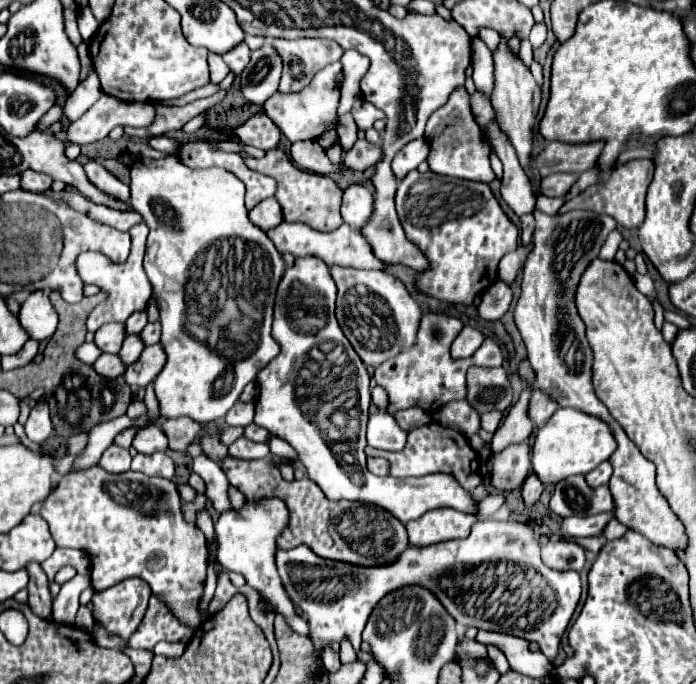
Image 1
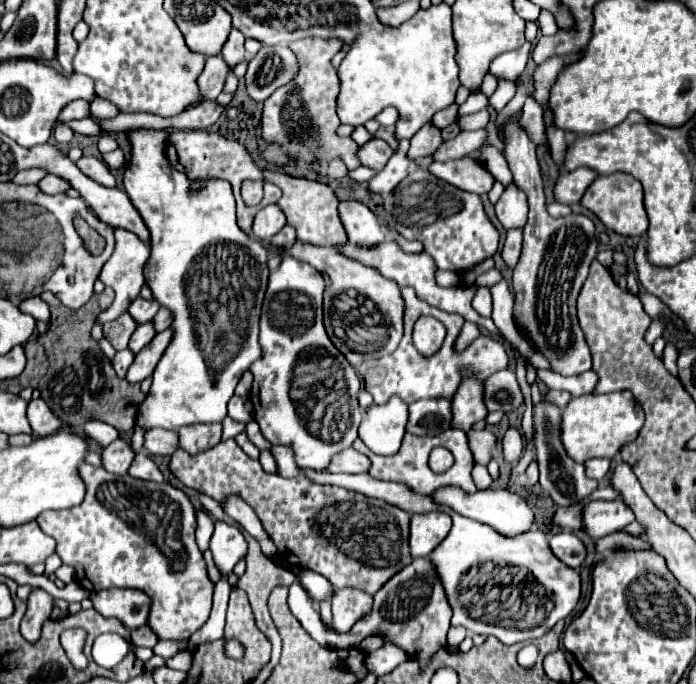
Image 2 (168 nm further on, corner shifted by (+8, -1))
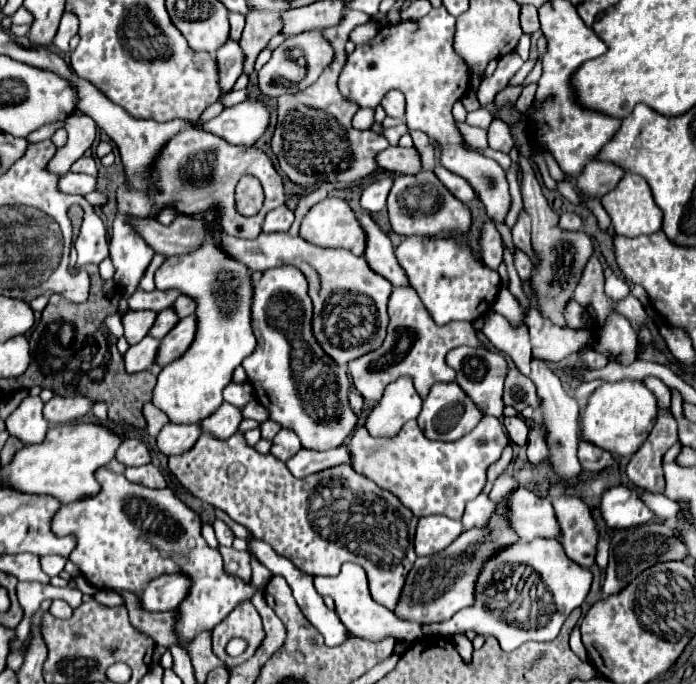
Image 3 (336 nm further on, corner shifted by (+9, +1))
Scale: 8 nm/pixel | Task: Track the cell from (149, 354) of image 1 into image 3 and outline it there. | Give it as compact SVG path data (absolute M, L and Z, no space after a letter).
M186 316L178 322L176 328L172 328L170 336L162 338L162 352L158 352L158 364L166 366L174 360L178 360L194 342L196 336L196 316Z

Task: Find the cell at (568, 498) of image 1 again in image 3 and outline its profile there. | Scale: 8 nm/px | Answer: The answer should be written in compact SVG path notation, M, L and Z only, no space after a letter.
M532 358L530 368L529 378L534 382L539 398L542 398L542 408L539 408L539 411L542 412L542 422L546 426L546 442L548 442L548 448L550 448L548 458L550 458L554 470L564 480L570 480L572 476L580 474L580 470L582 470L580 464L578 464L578 458L576 458L580 406L578 406L578 402L572 396L568 396L564 392L562 384L560 384L560 378L548 368L548 364L544 360Z

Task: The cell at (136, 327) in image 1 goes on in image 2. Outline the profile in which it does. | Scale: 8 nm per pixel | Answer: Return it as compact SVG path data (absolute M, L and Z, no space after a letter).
M137 298L133 304L131 304L131 308L129 308L129 314L133 316L133 320L137 322L137 324L145 324L145 322L151 322L153 320L153 316L155 316L155 312L159 310L159 304L153 300L153 302L147 302L147 300L143 300L143 298Z

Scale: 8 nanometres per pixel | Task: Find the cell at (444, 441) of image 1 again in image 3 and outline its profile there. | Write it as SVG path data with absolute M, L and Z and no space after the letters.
M482 416L478 426L456 442L428 440L416 420L402 426L394 438L374 438L362 424L348 440L352 468L358 474L374 480L380 488L394 492L418 518L444 514L454 520L460 520L466 502L474 500L482 492L486 484L486 470L500 458L506 446L510 446L510 440L502 422L494 416Z

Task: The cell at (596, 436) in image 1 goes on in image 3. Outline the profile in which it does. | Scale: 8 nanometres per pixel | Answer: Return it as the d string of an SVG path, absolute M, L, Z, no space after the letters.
M620 380L620 382L604 382L590 398L580 418L580 436L584 440L592 440L592 444L600 444L612 454L632 456L642 442L648 438L650 430L656 424L658 404L656 396L646 388L642 380Z

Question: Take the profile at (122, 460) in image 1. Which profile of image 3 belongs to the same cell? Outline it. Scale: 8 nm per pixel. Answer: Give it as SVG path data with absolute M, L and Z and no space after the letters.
M130 438L122 442L122 448L118 448L118 462L126 466L142 466L142 464L150 464L152 456L144 442Z

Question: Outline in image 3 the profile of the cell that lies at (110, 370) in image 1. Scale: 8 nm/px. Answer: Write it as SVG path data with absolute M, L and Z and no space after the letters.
M146 336L146 340L130 346L130 350L124 354L126 372L134 374L140 370L150 370L156 364L158 346L160 346L160 340L156 340L152 336Z

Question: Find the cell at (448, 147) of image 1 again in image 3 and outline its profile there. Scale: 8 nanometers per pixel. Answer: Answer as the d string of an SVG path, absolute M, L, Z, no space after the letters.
M436 166L436 170L434 170L434 174L438 176L438 180L446 186L446 188L450 188L450 192L460 200L460 202L470 202L472 198L474 198L474 190L466 184L466 180L462 180L460 176L454 176L452 172L448 172L444 166Z

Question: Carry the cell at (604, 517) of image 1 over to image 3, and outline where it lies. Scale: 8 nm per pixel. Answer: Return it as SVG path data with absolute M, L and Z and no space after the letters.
M616 486L610 488L602 498L602 518L610 528L630 528L646 524L654 518L654 512L640 498L640 488Z

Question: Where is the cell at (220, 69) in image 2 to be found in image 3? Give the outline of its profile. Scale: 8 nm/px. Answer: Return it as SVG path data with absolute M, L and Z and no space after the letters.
M228 40L226 44L222 44L216 52L218 56L218 70L220 70L220 84L222 84L222 92L228 92L238 76L244 70L244 50L240 48L238 40Z

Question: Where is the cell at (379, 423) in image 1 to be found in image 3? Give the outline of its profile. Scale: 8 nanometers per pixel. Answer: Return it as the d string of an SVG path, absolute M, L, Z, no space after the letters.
M402 376L398 378L394 384L388 384L386 390L384 390L384 396L382 400L378 402L378 406L374 406L368 416L366 416L366 428L372 436L396 436L400 432L400 428L412 420L412 418L418 418L422 410L422 398L418 396L414 384L412 384L412 378L410 376Z

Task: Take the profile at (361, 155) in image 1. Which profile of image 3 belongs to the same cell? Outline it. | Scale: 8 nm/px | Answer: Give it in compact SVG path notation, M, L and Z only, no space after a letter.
M388 146L386 150L382 150L378 154L378 166L400 174L418 174L422 170L418 150L402 146Z

